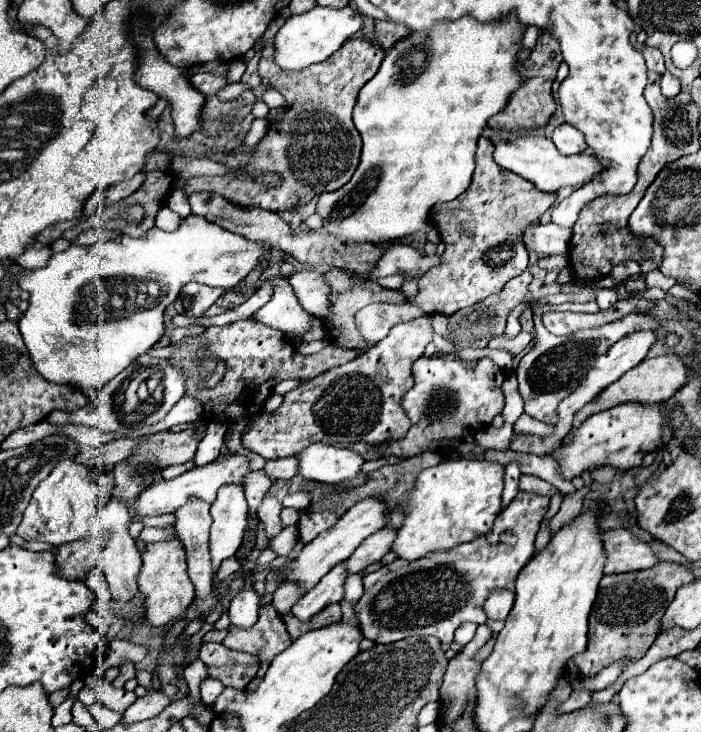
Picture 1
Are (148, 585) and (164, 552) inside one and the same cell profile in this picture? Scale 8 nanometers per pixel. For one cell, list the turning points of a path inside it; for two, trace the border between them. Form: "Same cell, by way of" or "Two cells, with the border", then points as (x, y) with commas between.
Same cell, by way of (153, 569)

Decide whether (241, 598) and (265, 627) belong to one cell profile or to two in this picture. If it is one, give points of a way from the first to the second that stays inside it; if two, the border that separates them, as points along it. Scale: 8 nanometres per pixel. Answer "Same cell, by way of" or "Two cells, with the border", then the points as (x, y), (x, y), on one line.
Two cells, with the border (232, 624), (236, 625), (237, 627), (242, 627), (245, 629), (252, 627), (257, 622), (259, 609), (262, 605)

